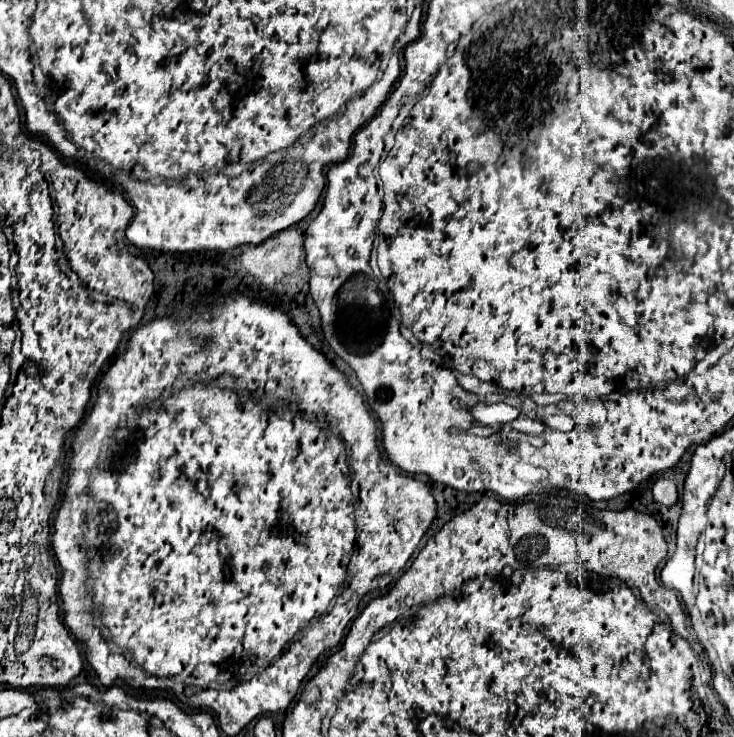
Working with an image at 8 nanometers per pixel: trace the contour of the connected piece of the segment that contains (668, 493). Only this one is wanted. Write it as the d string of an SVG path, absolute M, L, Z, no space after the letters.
M668 478L656 480L652 492L654 492L654 498L656 498L660 504L664 504L664 506L672 506L672 504L678 502L678 488L676 488L676 484L674 484L672 480L668 480Z

